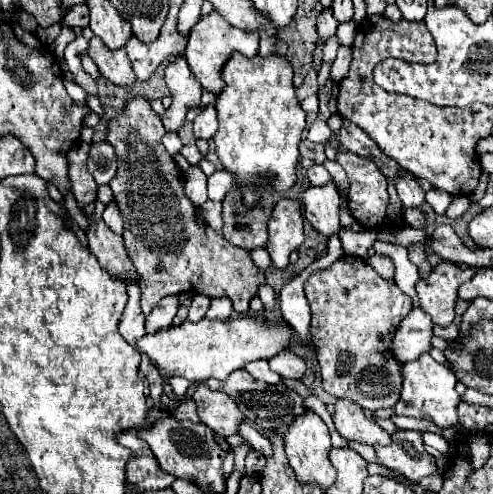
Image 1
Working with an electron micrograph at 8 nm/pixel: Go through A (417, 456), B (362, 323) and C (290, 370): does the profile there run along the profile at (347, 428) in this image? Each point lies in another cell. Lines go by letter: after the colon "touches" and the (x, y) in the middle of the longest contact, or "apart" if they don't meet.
A: touches (385, 445)
B: touches (356, 404)
C: apart

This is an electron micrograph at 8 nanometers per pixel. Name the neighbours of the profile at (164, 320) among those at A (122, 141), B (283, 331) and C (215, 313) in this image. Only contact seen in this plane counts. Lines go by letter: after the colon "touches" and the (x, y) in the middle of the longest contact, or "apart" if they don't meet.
A: touches (161, 300)
B: touches (161, 329)
C: apart

